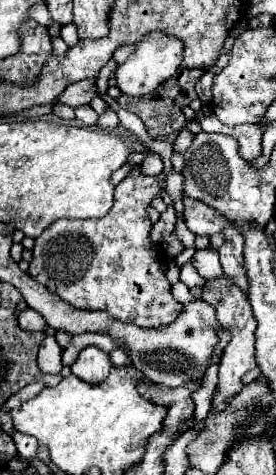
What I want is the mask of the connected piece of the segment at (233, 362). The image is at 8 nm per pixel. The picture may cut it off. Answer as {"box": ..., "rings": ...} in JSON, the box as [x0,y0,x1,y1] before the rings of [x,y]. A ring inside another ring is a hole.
{"box":[202,275,256,413],"rings":[[[222,275],[222,279],[206,281],[206,285],[202,289],[202,299],[216,309],[216,319],[232,331],[232,341],[226,345],[226,349],[222,353],[222,361],[220,361],[220,369],[218,369],[218,385],[216,385],[216,393],[212,397],[212,409],[220,413],[228,407],[228,399],[240,393],[242,375],[256,367],[256,361],[254,361],[256,319],[254,319],[252,307],[248,303],[248,297],[242,293],[240,287],[234,285],[234,281],[228,275]]]}

